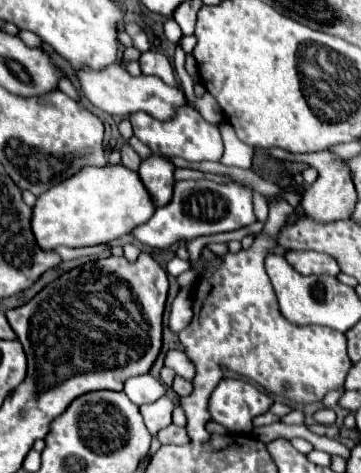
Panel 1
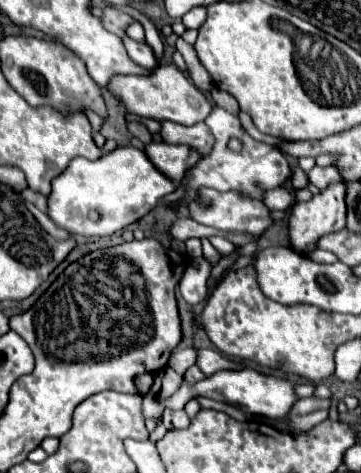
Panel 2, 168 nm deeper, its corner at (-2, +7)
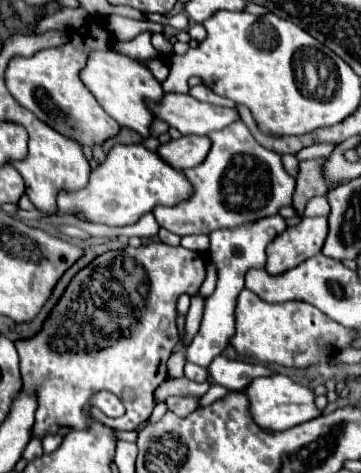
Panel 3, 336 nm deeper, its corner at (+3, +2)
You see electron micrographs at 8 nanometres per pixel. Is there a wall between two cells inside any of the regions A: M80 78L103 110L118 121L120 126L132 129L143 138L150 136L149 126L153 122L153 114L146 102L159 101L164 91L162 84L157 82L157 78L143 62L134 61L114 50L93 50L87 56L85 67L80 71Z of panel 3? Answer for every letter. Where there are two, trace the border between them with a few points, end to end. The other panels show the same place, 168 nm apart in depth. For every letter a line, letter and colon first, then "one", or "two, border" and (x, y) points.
A: one

